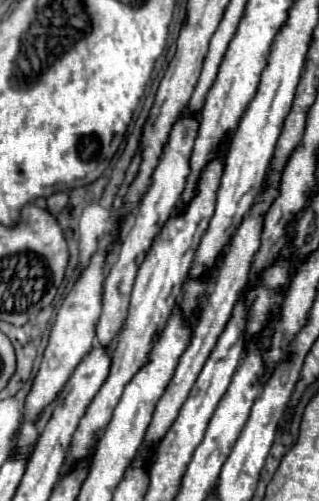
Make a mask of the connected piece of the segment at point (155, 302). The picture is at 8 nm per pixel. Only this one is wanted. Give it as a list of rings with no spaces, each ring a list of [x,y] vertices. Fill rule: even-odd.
[[[222,149],[220,155],[210,159],[210,163],[206,163],[206,167],[202,169],[202,175],[198,179],[198,195],[194,195],[194,199],[190,199],[190,203],[186,203],[186,207],[182,207],[182,211],[176,211],[166,219],[166,223],[162,225],[162,231],[156,235],[150,251],[146,253],[146,259],[144,259],[142,267],[138,269],[136,283],[132,289],[128,317],[124,321],[124,327],[118,333],[118,343],[112,353],[110,375],[108,375],[106,383],[102,385],[102,389],[96,393],[94,401],[90,403],[86,415],[82,417],[82,421],[74,433],[70,455],[68,455],[68,467],[92,451],[92,447],[98,441],[100,431],[108,425],[112,411],[118,405],[126,383],[148,361],[148,353],[150,353],[158,333],[164,329],[176,299],[182,295],[182,285],[188,277],[192,263],[194,263],[198,243],[200,243],[202,235],[206,233],[206,227],[214,215],[218,183],[222,179],[224,165],[226,165],[226,151]]]

